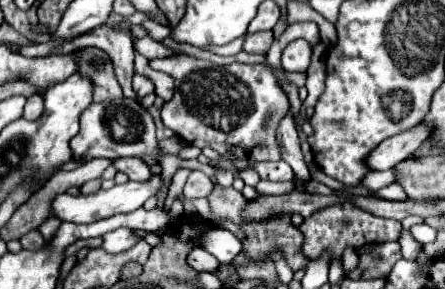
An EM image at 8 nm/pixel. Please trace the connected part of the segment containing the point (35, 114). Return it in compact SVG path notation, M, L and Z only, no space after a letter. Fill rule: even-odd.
M39 95L29 97L29 101L27 101L27 105L25 105L23 117L25 117L27 121L35 121L35 119L41 117L41 113L43 113L43 97L39 97Z

